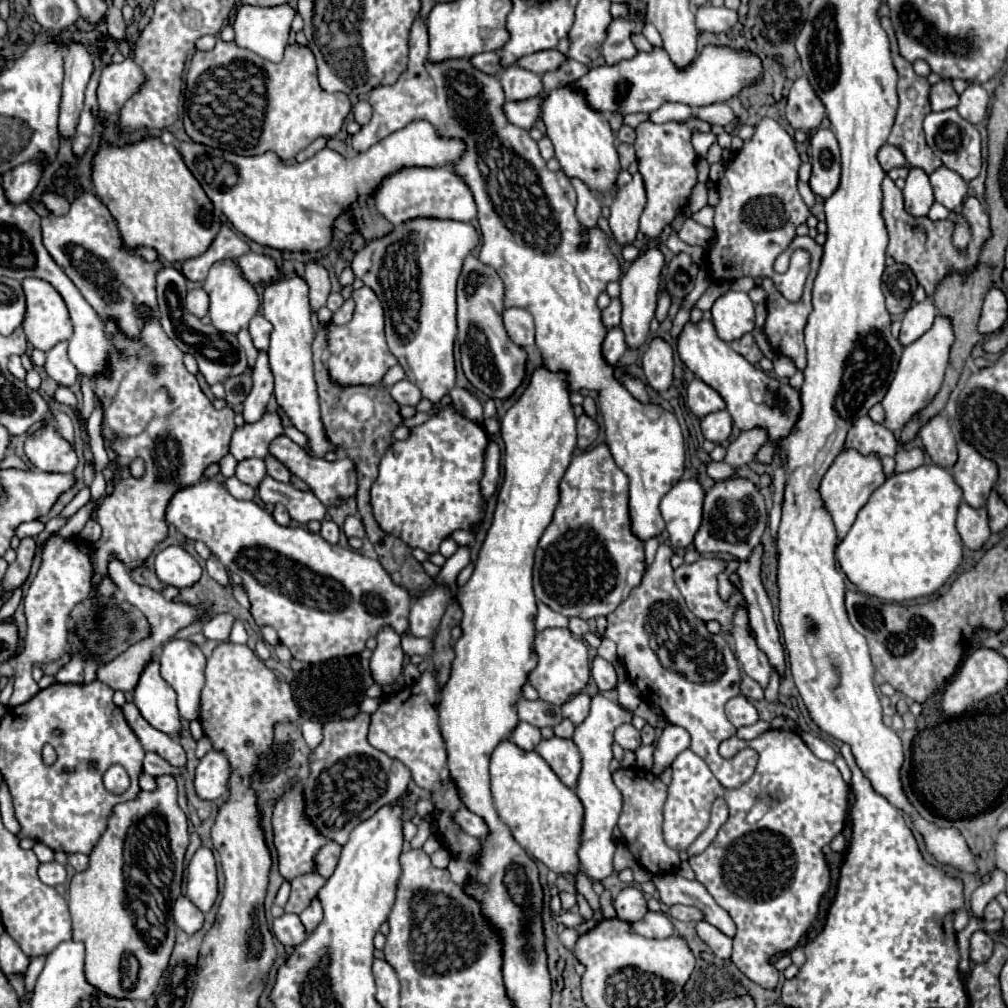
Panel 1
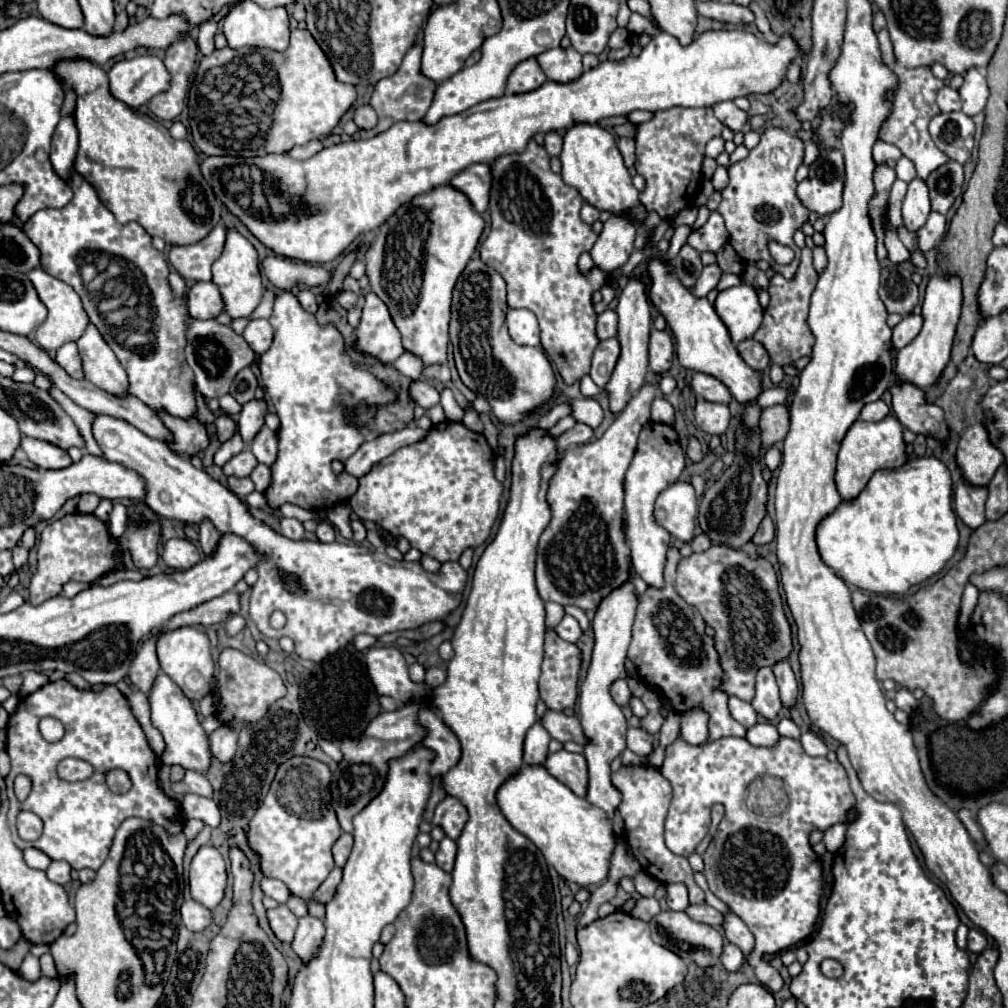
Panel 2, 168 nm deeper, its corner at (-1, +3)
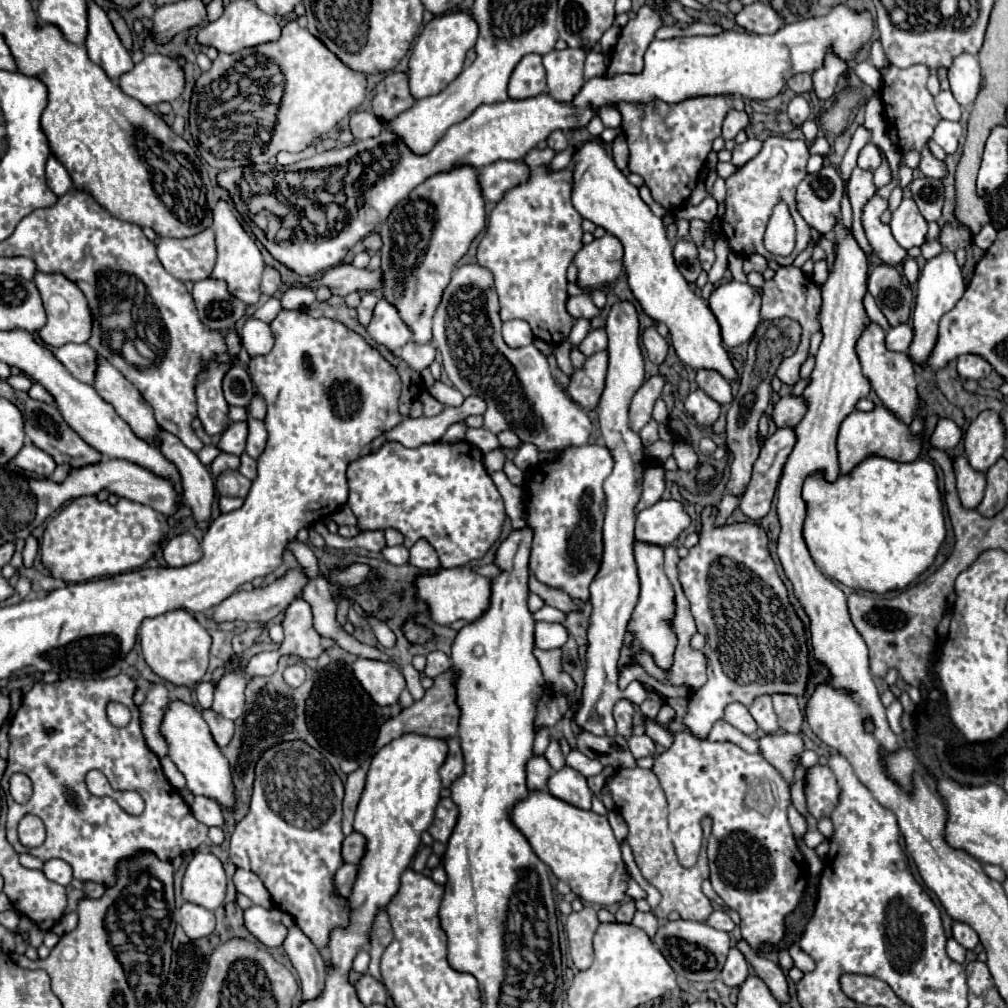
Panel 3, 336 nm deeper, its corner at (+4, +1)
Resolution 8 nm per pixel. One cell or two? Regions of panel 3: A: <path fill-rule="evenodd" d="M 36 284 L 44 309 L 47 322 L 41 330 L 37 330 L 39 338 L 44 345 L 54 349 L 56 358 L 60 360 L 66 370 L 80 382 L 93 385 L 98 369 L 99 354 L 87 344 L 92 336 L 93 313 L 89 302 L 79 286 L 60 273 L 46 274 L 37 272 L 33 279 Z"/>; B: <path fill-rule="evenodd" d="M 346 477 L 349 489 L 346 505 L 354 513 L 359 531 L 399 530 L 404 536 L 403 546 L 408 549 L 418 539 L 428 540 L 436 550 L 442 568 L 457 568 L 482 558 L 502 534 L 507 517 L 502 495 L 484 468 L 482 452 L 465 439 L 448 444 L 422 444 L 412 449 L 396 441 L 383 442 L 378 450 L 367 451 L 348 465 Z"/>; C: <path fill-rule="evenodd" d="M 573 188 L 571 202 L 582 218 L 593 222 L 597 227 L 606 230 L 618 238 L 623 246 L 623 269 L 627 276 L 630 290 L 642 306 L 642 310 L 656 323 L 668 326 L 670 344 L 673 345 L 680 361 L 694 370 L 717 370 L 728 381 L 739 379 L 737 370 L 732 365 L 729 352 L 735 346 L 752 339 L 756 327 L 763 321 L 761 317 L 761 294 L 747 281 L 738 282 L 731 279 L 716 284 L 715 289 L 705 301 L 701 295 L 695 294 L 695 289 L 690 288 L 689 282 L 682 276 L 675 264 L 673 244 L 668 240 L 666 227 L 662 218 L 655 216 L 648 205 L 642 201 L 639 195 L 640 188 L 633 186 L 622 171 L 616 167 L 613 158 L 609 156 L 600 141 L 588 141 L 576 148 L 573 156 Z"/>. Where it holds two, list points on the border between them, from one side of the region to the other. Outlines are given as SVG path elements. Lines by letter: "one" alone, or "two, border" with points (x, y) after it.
A: two, border (86, 343), (69, 342), (59, 345), (54, 349)
B: one
C: two, border (707, 301), (706, 303), (719, 326), (721, 343), (729, 350)

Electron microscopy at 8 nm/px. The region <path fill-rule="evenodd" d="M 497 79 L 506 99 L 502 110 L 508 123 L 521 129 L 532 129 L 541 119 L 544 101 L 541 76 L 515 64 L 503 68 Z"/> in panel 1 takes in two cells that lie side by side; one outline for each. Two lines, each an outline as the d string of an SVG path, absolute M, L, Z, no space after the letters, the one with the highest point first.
M518 64L503 68L497 74L506 101L524 101L544 92L540 75L523 69Z
M541 94L531 99L524 99L524 101L506 101L502 110L508 123L530 130L541 119L543 101Z

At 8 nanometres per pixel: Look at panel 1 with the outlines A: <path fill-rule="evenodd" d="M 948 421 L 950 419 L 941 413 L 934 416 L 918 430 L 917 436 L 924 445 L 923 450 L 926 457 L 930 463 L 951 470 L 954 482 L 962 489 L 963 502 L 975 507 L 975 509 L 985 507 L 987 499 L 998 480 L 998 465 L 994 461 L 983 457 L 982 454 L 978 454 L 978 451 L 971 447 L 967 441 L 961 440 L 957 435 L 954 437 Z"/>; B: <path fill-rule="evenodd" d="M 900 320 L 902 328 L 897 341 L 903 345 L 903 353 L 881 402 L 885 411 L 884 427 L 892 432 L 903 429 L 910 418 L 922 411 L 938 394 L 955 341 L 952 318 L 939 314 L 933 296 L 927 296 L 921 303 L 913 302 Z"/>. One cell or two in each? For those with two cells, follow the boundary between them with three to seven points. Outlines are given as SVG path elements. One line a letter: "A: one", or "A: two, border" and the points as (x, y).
A: two, border (958, 438), (956, 440), (957, 458), (951, 469)
B: two, border (938, 313), (931, 325), (920, 336), (903, 347)

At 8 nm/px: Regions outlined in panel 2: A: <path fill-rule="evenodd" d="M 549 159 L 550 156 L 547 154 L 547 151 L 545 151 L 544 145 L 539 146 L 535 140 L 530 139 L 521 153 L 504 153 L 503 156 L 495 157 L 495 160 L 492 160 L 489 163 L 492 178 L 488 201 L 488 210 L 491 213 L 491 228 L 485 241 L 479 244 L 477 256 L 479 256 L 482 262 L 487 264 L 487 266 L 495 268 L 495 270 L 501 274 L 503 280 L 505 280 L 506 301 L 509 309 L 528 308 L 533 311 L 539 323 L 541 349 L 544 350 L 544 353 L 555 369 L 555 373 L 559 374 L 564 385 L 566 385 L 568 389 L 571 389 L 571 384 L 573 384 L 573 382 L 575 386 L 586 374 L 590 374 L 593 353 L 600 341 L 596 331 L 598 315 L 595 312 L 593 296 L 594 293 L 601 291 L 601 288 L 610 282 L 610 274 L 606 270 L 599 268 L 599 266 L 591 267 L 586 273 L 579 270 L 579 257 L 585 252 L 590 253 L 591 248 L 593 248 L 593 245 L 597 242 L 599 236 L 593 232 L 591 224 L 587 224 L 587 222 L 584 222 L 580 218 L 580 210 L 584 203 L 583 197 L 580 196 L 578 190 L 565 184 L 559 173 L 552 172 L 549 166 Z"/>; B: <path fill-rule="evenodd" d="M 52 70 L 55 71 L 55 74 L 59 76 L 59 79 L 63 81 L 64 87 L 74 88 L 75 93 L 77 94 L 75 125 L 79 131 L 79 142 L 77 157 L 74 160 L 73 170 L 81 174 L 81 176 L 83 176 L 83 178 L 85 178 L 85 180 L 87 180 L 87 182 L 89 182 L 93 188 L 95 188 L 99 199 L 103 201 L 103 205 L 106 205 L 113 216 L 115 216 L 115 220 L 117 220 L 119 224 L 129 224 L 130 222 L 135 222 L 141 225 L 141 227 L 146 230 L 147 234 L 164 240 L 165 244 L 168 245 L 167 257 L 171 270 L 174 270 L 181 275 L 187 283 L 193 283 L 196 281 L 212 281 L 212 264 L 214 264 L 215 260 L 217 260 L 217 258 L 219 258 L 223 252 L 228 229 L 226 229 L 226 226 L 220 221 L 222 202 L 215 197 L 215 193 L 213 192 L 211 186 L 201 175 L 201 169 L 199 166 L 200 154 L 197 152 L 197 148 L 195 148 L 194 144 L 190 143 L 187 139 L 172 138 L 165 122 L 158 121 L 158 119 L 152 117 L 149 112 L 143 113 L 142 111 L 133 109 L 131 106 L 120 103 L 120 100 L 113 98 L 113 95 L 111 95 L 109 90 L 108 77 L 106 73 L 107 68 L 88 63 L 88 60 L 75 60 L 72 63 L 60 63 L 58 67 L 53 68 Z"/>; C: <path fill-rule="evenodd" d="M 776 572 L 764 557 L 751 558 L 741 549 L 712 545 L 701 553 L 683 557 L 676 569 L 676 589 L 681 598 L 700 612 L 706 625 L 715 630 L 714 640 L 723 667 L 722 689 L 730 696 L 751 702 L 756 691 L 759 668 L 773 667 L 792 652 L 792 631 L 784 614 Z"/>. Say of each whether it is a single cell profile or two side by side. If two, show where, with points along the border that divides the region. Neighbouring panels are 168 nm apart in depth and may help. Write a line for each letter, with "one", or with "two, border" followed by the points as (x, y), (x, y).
A: one
B: two, border (220, 222), (199, 241), (188, 245), (173, 245), (168, 248)
C: one

